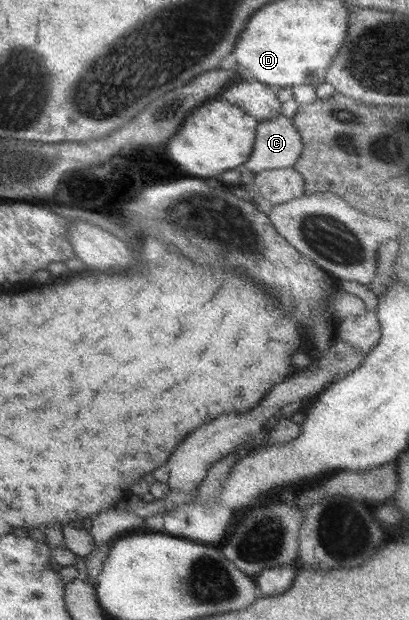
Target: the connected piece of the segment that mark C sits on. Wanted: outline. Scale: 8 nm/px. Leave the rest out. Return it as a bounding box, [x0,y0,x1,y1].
[244,115,303,171]

